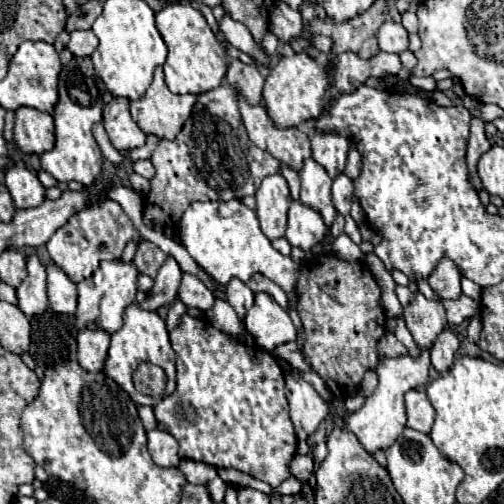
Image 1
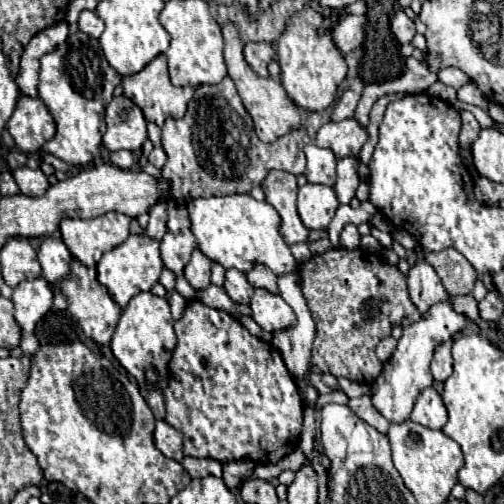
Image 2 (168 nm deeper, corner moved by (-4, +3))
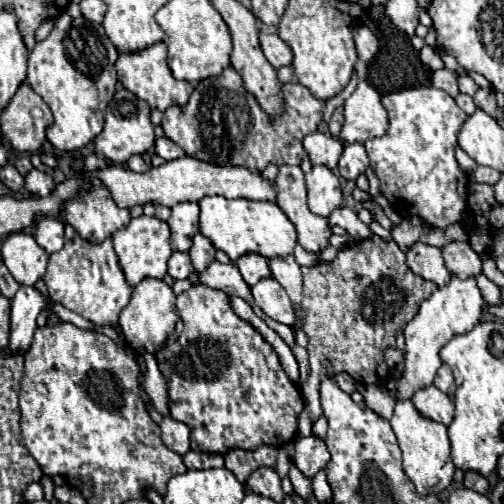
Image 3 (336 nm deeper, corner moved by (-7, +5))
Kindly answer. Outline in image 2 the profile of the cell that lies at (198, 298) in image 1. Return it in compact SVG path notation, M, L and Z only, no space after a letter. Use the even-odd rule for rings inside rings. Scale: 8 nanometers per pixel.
M195 248L183 274L195 290L201 290L201 288L211 284L211 280L209 280L211 278L211 260L199 248Z

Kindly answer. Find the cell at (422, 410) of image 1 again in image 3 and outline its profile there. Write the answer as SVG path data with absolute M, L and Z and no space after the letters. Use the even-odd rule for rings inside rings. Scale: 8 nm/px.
M428 386L424 390L418 390L412 396L412 404L416 406L416 410L424 418L430 418L430 420L440 422L444 426L448 426L452 422L454 404L452 404L450 396L444 394L442 390L438 390L436 386Z

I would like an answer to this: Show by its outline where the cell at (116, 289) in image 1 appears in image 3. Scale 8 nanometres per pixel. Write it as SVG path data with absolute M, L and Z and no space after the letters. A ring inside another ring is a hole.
M148 216L132 218L124 230L112 236L112 242L114 242L114 250L116 250L116 256L126 276L128 286L134 288L144 278L164 278L166 276L166 262L172 254L170 230L166 222L160 222L158 218L148 218Z

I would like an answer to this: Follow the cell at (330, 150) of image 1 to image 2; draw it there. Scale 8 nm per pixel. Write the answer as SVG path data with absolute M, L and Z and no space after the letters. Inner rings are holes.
M347 118L341 122L327 122L317 132L317 146L331 148L337 158L357 156L361 146L367 140L367 128L361 126L355 118Z

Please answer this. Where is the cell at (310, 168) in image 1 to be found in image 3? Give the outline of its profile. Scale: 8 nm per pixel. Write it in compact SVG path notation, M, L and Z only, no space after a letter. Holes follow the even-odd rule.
M314 132L304 138L304 148L310 156L312 166L326 166L330 170L336 170L338 158L340 158L344 146L332 136L326 136L322 132Z

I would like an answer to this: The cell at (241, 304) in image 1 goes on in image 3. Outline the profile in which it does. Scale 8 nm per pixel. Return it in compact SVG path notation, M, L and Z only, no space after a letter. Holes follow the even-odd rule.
M212 262L212 266L208 266L208 270L204 274L200 274L200 282L226 292L228 296L240 296L242 300L246 300L248 304L254 304L250 286L244 282L240 270L236 264L220 264L220 262Z

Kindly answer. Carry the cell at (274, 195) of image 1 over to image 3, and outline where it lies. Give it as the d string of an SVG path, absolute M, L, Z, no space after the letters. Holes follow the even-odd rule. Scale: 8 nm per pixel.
M280 166L274 180L276 204L290 218L298 232L298 244L308 252L320 252L328 246L330 226L306 206L306 184L300 166Z

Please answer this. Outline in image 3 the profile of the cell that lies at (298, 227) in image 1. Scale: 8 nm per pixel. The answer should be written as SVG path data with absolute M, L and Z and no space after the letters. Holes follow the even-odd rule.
M316 166L306 174L308 188L308 208L312 214L330 216L336 208L342 206L342 190L340 182L332 170L326 166Z

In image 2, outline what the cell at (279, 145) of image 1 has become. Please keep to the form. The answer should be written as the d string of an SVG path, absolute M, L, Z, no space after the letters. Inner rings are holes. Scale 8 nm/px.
M225 22L221 26L221 30L223 30L223 38L225 38L225 62L227 62L229 76L235 82L237 92L239 92L239 96L241 96L247 112L251 114L251 118L255 122L257 136L263 142L273 142L275 138L279 138L279 136L295 130L295 128L301 128L303 126L301 114L297 112L297 106L293 104L293 100L287 96L283 84L277 82L277 80L273 80L273 78L269 78L269 76L265 76L265 78L263 76L257 76L249 68L249 64L247 64L247 60L243 56L243 46L245 44L243 44L243 40L239 36L237 26L233 22Z

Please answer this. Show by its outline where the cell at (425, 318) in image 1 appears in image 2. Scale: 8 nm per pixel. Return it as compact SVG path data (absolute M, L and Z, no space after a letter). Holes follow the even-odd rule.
M425 260L415 262L409 268L407 284L409 284L409 296L423 316L427 316L429 306L433 306L441 300L447 300L447 296L449 296L441 278L433 270L433 266Z

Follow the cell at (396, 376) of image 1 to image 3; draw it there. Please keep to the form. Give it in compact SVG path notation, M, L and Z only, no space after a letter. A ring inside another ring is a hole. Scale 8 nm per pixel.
M452 276L450 284L446 284L444 288L438 288L430 298L426 298L420 304L418 314L404 328L404 336L406 336L404 372L398 378L390 378L386 384L396 400L410 400L414 396L414 392L428 388L432 384L436 370L442 364L440 350L444 348L444 344L448 344L448 340L452 336L464 334L478 324L480 314L484 310L484 304L486 302L476 286L476 280L474 278L460 280L456 276Z

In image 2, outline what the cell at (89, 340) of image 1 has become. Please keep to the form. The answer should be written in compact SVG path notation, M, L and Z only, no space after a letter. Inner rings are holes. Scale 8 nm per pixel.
M71 258L69 266L71 266L69 276L65 276L65 280L61 280L61 284L59 284L61 294L69 300L67 310L79 322L85 336L89 336L99 346L105 346L111 342L117 320L121 316L121 306L109 296L109 292L105 292L105 288L101 288L101 284L97 284L97 270L95 268L83 266L77 258Z

